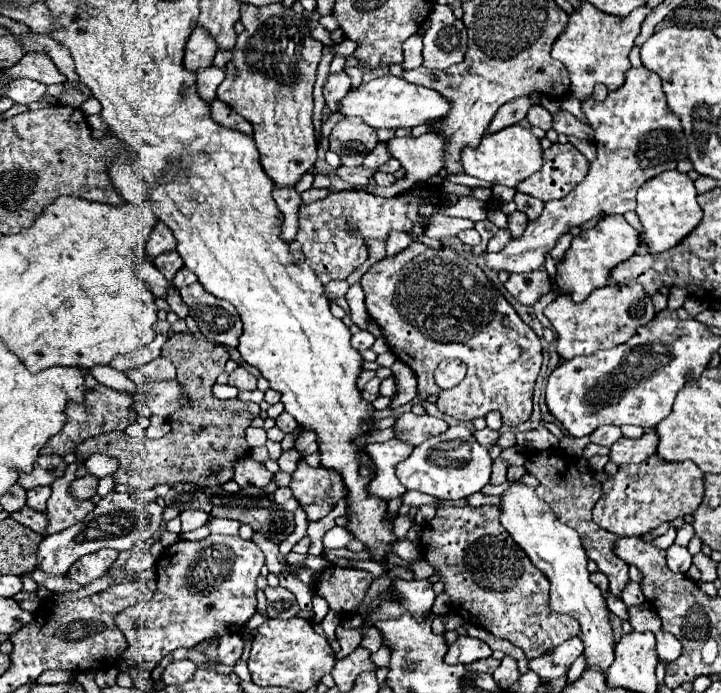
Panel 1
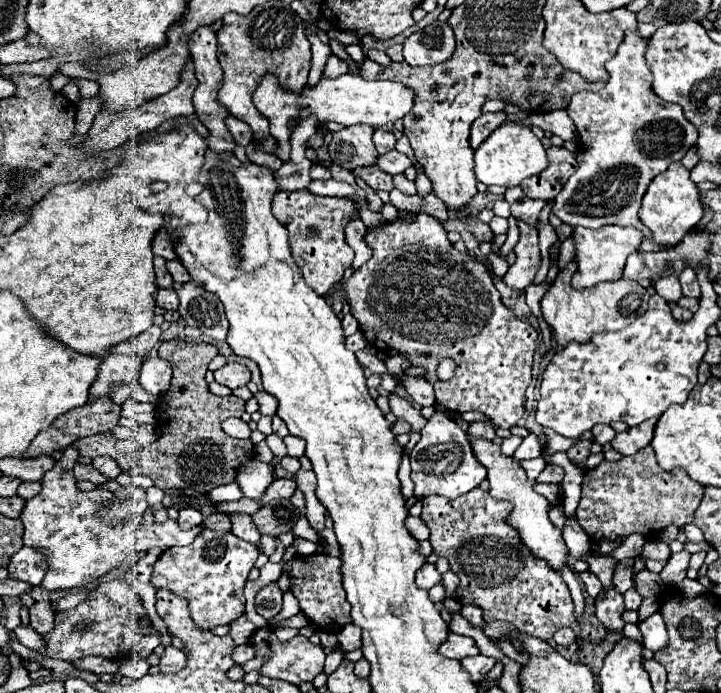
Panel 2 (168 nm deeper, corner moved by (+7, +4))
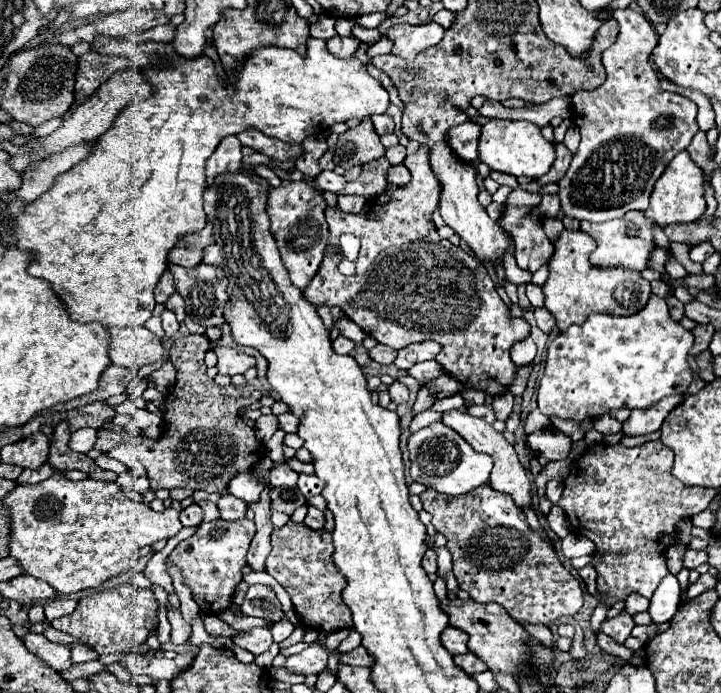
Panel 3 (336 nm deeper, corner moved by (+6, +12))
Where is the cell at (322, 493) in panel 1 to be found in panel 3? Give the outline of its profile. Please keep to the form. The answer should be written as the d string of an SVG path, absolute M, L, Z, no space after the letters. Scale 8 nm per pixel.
M308 508L308 516L306 516L304 524L310 526L312 530L322 530L324 528L324 512L320 512L318 508Z

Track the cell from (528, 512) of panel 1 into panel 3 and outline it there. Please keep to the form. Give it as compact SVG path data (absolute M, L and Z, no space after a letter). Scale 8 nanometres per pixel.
M450 410L450 412L444 412L442 414L442 422L452 428L454 432L458 432L476 452L486 452L494 458L494 468L492 468L492 482L490 486L496 490L496 492L506 492L512 496L512 500L518 504L518 506L532 506L532 496L530 496L530 480L528 480L528 474L526 470L522 468L512 444L506 442L506 438L496 432L490 424L486 424L482 418L474 418L470 416L466 410Z

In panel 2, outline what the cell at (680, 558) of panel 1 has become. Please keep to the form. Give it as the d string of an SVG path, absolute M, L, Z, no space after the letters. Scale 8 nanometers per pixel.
M687 550L671 554L671 558L667 560L665 568L661 570L661 580L665 584L681 584L685 580L685 576L687 576L689 558L691 558L691 554Z

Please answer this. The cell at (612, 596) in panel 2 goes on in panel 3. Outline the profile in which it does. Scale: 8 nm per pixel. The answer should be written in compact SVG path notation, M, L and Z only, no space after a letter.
M622 612L622 614L618 614L618 616L612 618L612 620L604 620L602 632L608 634L614 642L624 644L624 640L630 636L630 630L632 630L634 626L636 626L636 624L634 624L632 616L626 616L626 612Z

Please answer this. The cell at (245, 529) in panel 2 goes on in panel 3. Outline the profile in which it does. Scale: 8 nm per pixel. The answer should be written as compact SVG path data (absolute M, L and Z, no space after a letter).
M232 494L220 496L216 506L218 506L218 512L220 512L222 520L238 520L238 518L242 518L246 514L246 502L232 496Z

